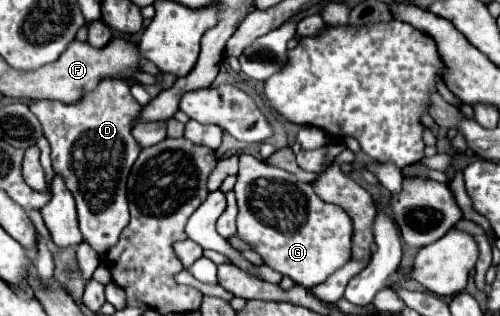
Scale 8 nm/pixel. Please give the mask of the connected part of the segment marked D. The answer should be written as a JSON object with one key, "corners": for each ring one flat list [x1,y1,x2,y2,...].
{"corners":[[103,79,95,91,83,95,77,103,33,101,29,109,41,121,43,135,51,143,55,173,63,177,67,189,75,197,83,239,99,255,105,255,129,223,127,177,141,153,141,145,133,141,131,129,141,113,141,105,133,99,125,81]]}

